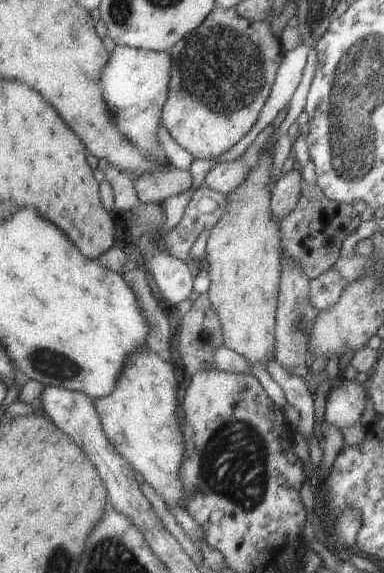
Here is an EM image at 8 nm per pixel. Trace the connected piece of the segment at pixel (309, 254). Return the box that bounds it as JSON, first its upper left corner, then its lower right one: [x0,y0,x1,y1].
[279,180,360,278]

